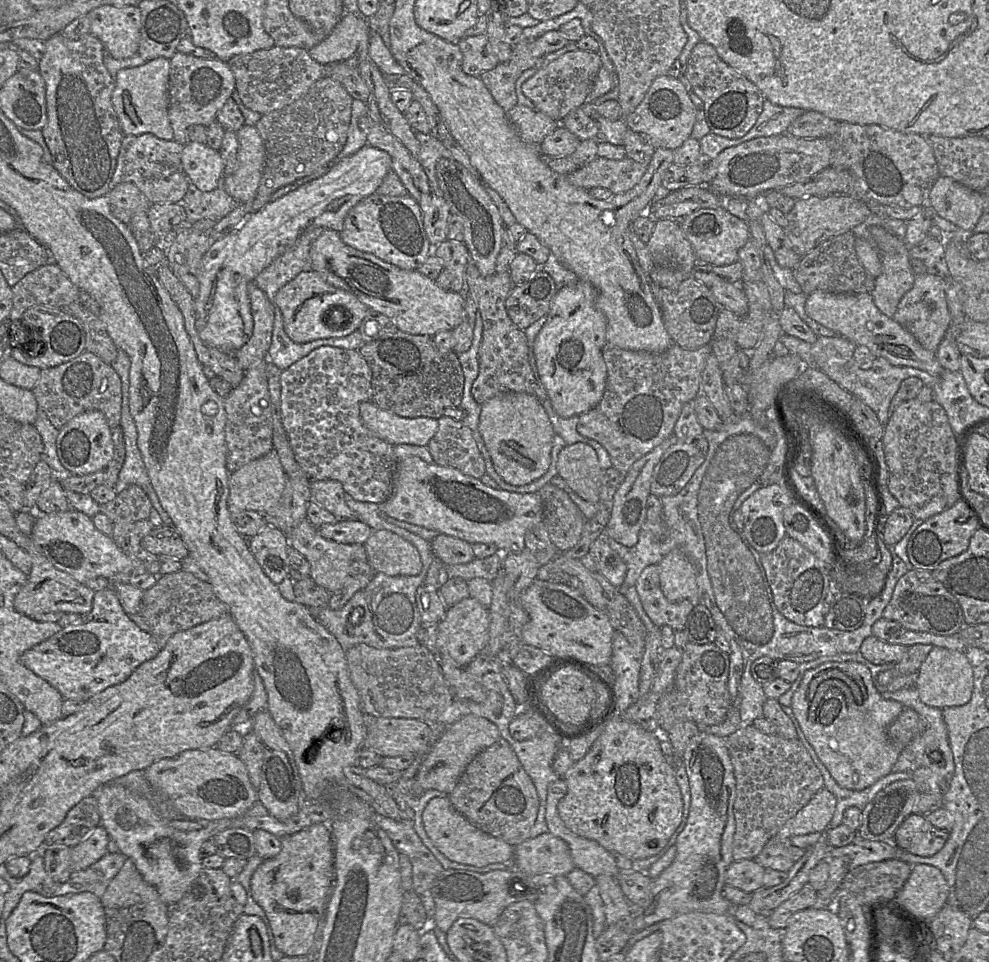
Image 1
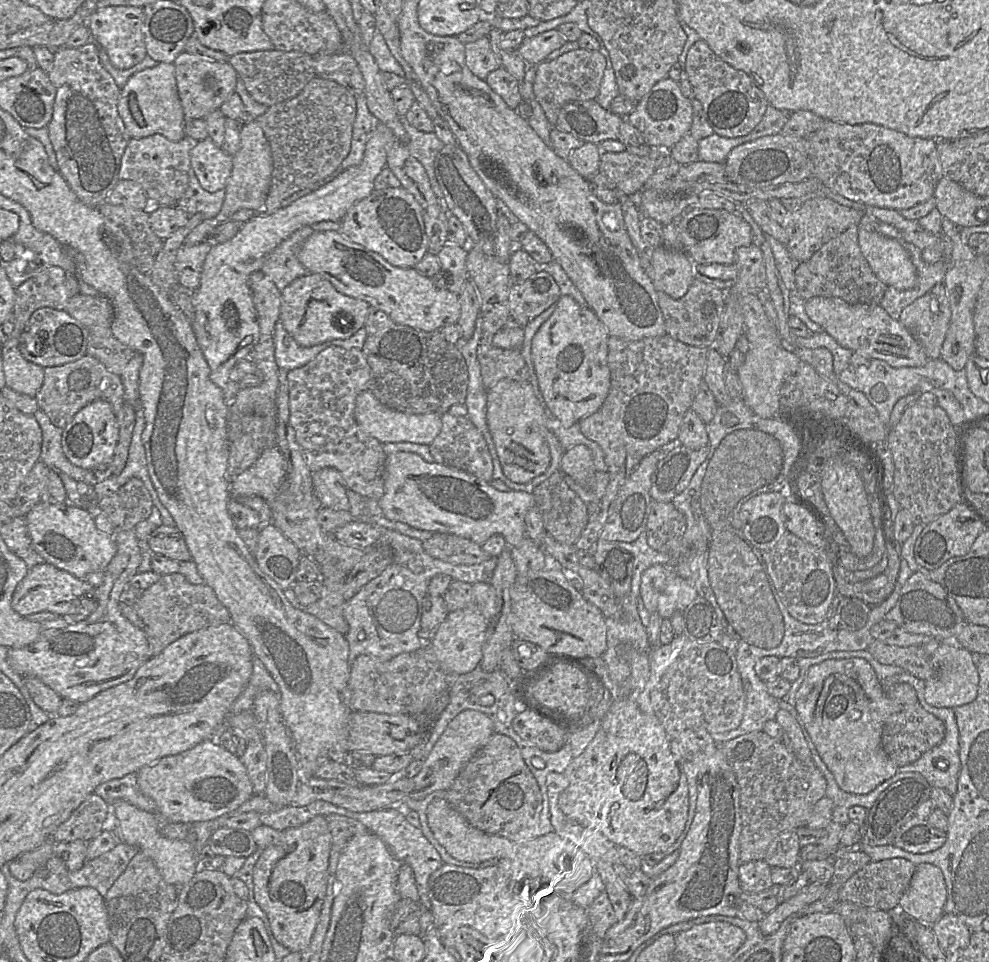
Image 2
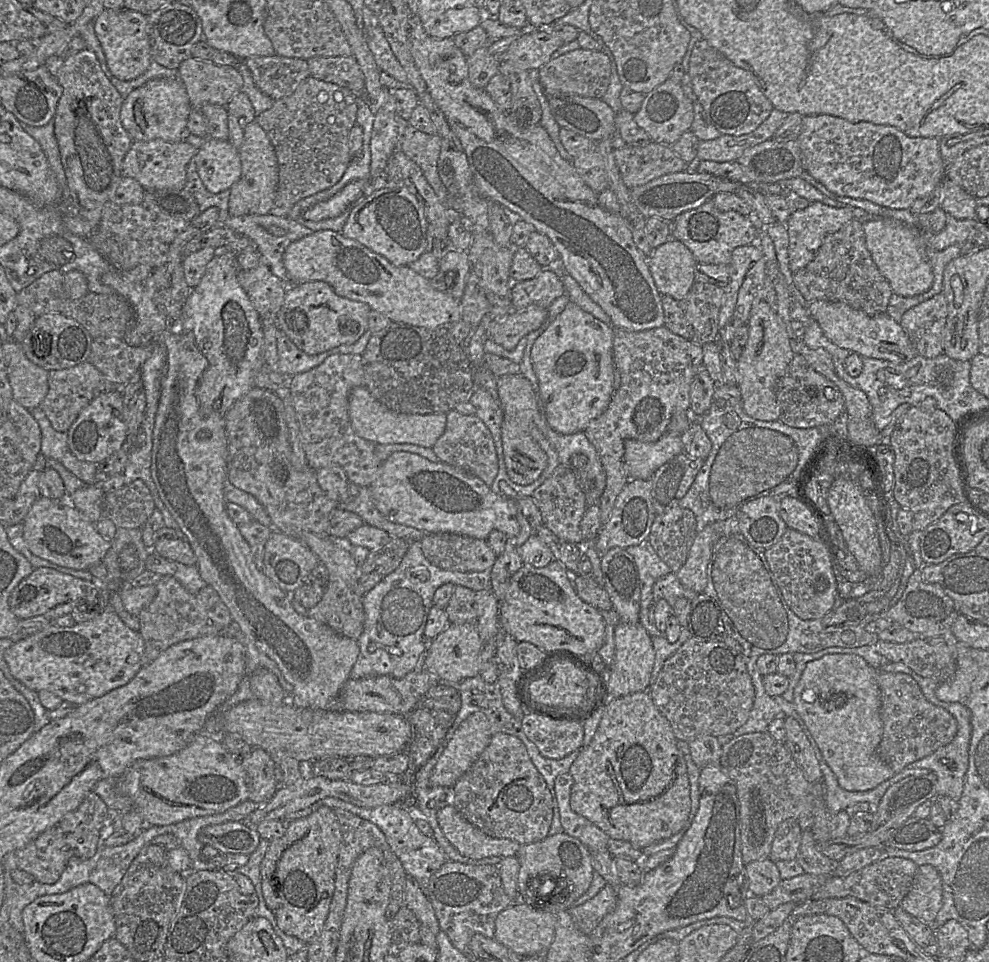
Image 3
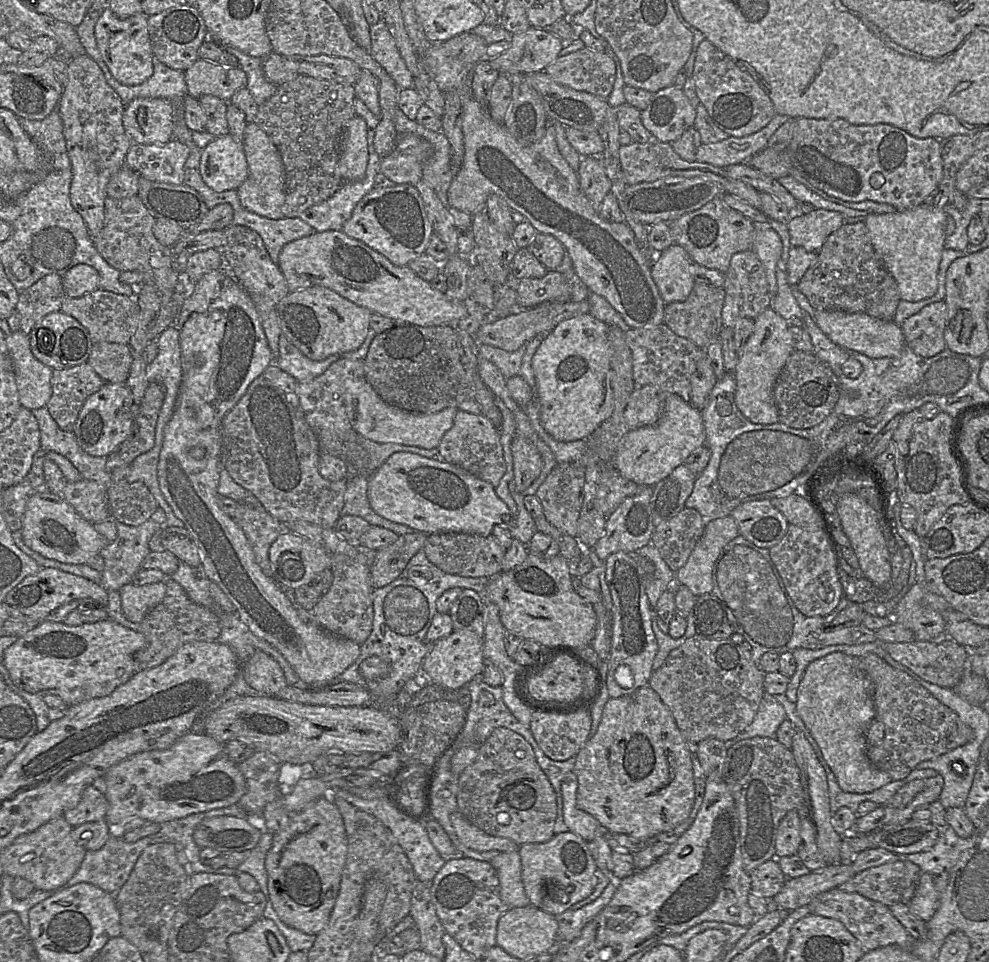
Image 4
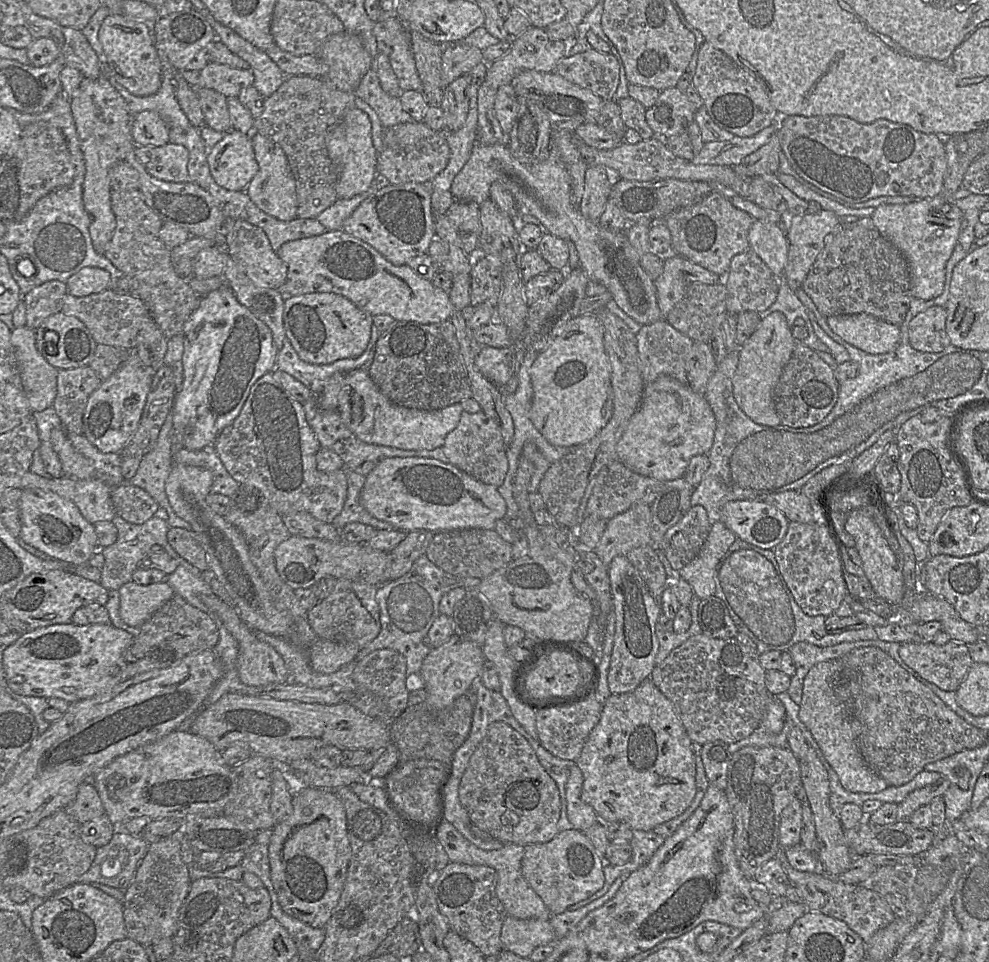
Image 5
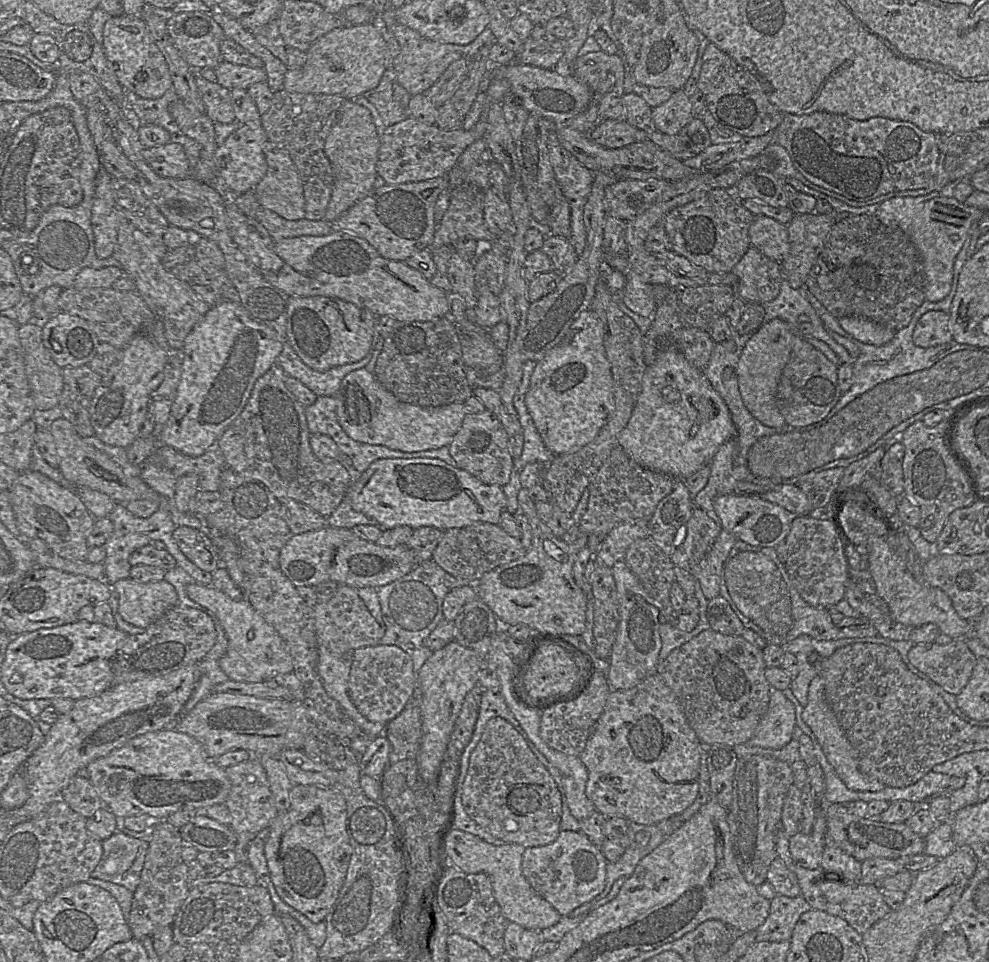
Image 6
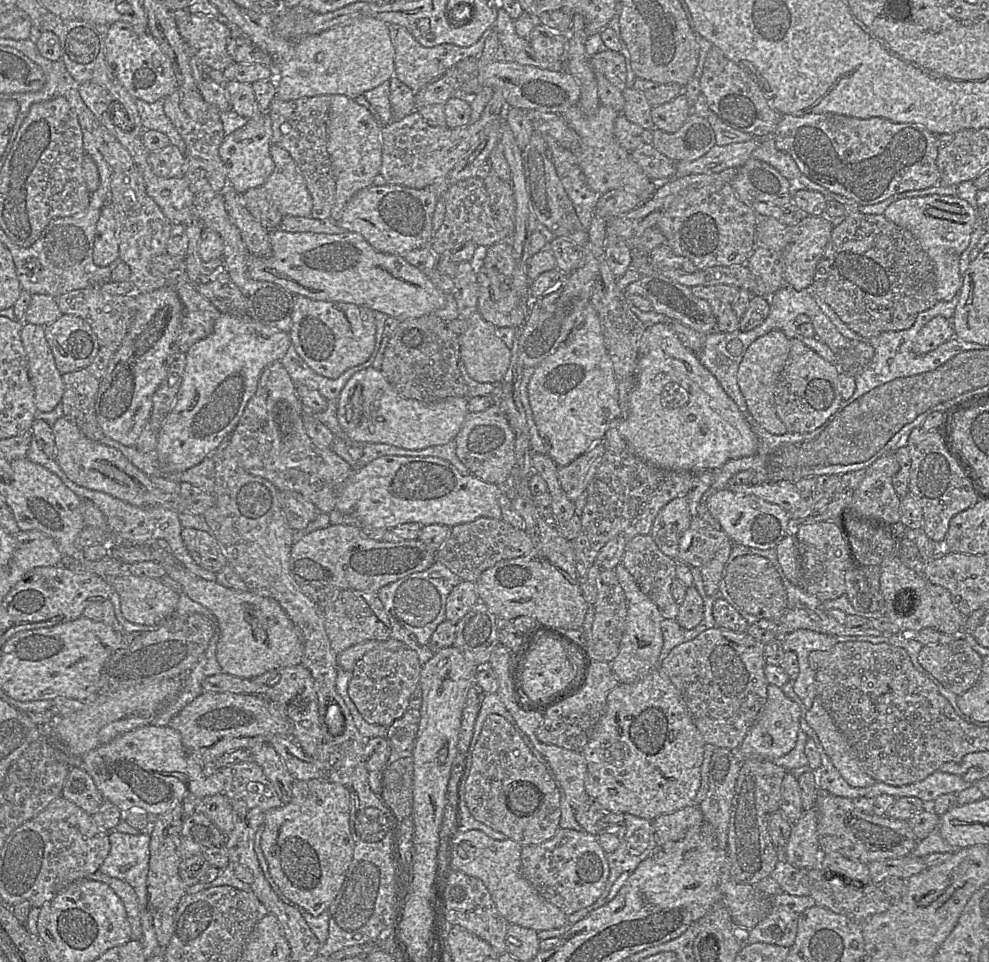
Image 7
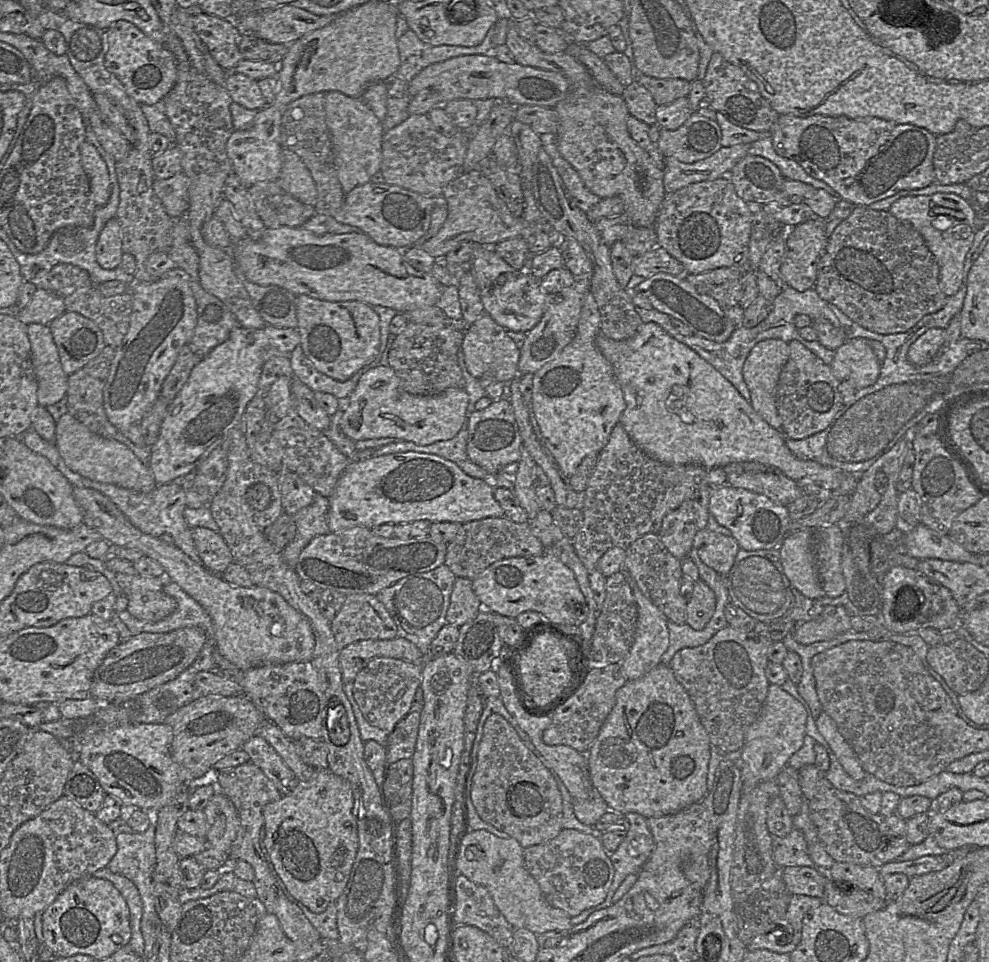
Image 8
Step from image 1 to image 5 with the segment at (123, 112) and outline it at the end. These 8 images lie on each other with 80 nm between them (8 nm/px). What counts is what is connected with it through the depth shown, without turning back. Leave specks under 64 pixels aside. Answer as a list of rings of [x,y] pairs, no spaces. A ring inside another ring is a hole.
[[[153,110],[132,116],[131,138],[139,146],[162,146],[169,142],[167,127],[160,115]]]

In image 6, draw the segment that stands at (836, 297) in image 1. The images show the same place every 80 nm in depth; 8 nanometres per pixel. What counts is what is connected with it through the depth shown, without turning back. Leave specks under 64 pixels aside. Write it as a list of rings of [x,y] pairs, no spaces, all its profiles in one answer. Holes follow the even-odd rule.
[[[864,317],[838,318],[841,327],[859,342],[882,346],[895,336],[897,330]]]

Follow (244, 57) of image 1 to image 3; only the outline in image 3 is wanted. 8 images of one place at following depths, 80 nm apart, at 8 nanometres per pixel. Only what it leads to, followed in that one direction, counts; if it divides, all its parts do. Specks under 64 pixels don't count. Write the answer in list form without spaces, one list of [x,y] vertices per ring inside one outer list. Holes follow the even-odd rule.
[[[273,54],[242,61],[249,68],[256,87],[273,100],[289,96],[301,81],[310,76],[305,59]]]

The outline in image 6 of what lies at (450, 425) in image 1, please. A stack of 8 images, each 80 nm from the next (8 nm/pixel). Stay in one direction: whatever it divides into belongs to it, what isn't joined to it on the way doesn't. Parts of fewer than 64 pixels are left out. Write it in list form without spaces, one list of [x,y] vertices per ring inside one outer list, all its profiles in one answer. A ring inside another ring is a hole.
[[[490,411],[466,413],[461,428],[448,445],[450,455],[458,468],[485,484],[500,487],[509,482],[513,458],[508,450],[508,436],[499,419]]]

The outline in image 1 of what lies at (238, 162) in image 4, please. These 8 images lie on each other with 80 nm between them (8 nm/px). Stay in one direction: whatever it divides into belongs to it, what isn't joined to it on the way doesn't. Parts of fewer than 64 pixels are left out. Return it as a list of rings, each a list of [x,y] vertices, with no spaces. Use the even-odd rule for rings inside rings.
[[[190,141],[183,148],[181,162],[189,182],[200,191],[210,192],[222,184],[224,161],[219,150]]]

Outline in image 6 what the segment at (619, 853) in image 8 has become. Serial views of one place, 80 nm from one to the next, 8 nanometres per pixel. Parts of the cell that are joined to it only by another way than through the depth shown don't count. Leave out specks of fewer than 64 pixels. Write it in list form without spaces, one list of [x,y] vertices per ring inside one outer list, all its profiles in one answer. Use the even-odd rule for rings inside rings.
[[[628,822],[627,836],[628,846],[623,855],[616,862],[608,862],[606,865],[603,891],[591,901],[575,908],[567,916],[586,916],[596,909],[595,903],[610,892],[614,881],[620,877],[629,877],[638,863],[666,838],[656,825],[642,825],[634,822]]]

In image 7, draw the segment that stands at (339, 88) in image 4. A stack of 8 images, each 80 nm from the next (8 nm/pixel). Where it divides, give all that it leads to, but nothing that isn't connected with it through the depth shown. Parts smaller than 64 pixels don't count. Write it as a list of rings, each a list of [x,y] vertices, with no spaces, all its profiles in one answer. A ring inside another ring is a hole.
[[[317,95],[282,101],[273,98],[267,110],[271,119],[271,144],[285,149],[295,161],[312,198],[310,217],[330,218],[335,200],[336,181],[327,151],[327,130],[332,95]]]

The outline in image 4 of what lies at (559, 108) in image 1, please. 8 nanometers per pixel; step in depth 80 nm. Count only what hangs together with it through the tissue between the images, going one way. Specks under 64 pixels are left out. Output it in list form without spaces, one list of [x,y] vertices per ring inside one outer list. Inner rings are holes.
[[[585,46],[559,56],[544,72],[561,85],[606,100],[613,89],[616,66],[605,52],[594,51]]]

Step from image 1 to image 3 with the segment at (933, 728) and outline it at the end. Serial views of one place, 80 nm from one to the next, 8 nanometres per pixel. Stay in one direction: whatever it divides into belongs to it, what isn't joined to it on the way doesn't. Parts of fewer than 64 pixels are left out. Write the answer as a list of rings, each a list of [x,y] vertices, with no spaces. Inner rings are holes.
[[[888,662],[882,667],[882,671],[891,673],[904,673],[910,675],[919,685],[926,699],[932,704],[942,707],[947,710],[957,721],[958,731],[955,738],[948,744],[937,749],[932,754],[917,760],[907,765],[907,769],[928,769],[937,777],[936,790],[938,795],[948,796],[959,802],[963,788],[964,777],[969,767],[969,744],[971,738],[971,714],[965,703],[960,702],[943,702],[935,695],[935,690],[939,683],[930,679],[924,678],[916,674],[912,669],[903,663]]]

